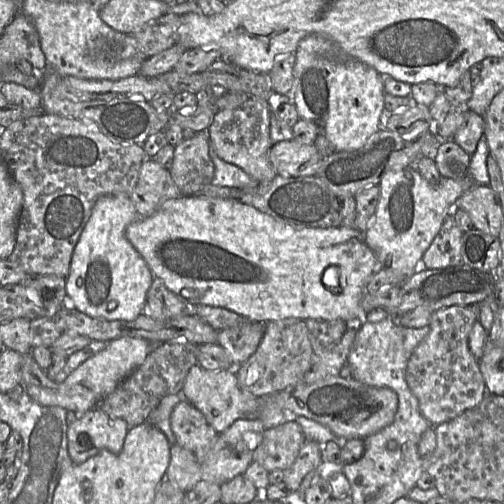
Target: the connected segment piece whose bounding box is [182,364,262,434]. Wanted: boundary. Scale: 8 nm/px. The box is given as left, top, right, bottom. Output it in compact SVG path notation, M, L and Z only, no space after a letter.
M196 364L189 370L182 391L185 400L199 409L219 434L236 420L257 419L260 414L262 399L241 389L234 370L212 371Z

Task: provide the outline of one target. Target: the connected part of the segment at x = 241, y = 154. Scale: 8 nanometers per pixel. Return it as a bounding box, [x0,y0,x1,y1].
[208,96,276,183]

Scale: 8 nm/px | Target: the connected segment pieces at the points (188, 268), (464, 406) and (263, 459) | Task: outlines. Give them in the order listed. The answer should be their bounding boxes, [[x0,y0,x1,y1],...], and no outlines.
[[125,195,378,324],[406,306,486,426],[253,418,306,472]]

